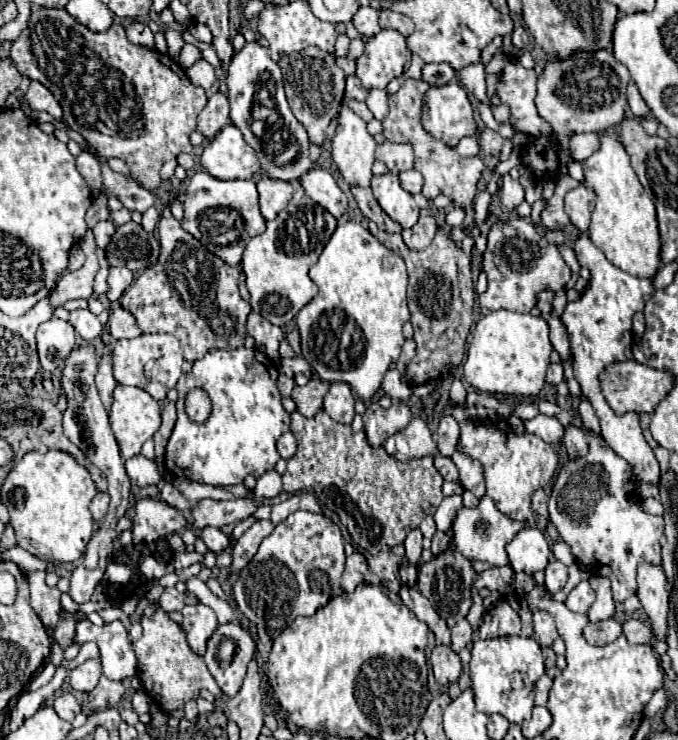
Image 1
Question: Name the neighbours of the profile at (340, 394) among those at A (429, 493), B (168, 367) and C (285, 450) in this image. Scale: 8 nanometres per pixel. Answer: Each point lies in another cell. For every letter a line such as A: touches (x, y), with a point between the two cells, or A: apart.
A: touches (335, 419)
B: apart
C: apart

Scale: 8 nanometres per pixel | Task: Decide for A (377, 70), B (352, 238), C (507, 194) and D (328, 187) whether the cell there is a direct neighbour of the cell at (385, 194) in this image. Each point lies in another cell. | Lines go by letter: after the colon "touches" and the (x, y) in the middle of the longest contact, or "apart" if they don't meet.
A: apart
B: apart
C: apart
D: apart

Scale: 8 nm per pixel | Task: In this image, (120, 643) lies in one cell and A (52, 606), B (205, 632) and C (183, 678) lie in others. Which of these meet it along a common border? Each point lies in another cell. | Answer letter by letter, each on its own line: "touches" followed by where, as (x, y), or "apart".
A: apart
B: apart
C: touches (135, 656)

